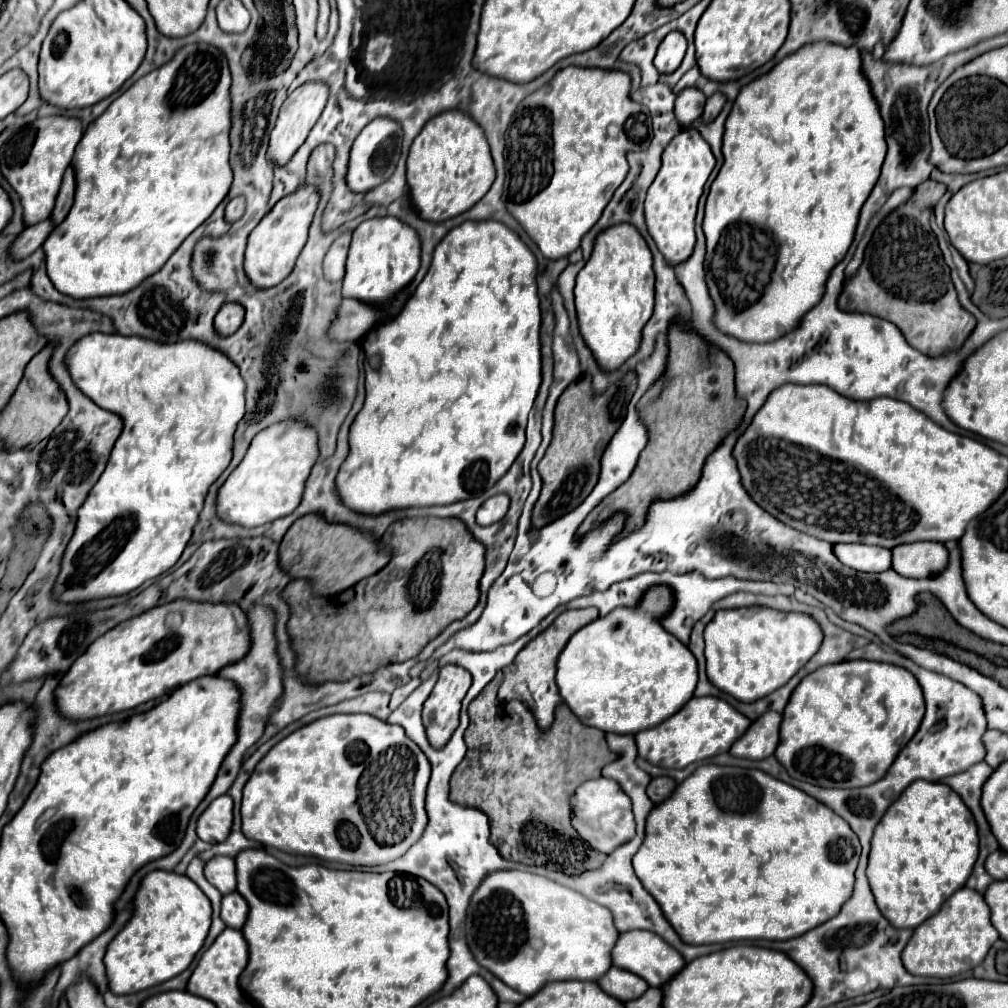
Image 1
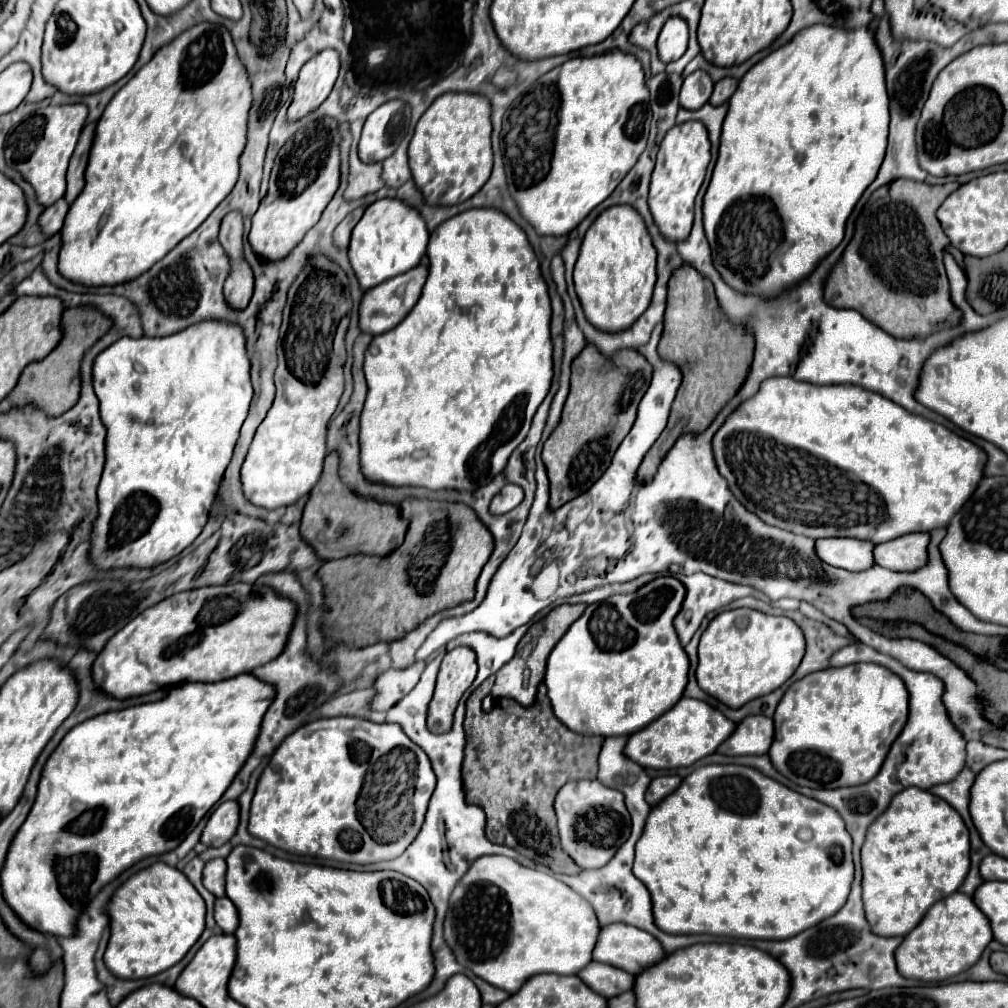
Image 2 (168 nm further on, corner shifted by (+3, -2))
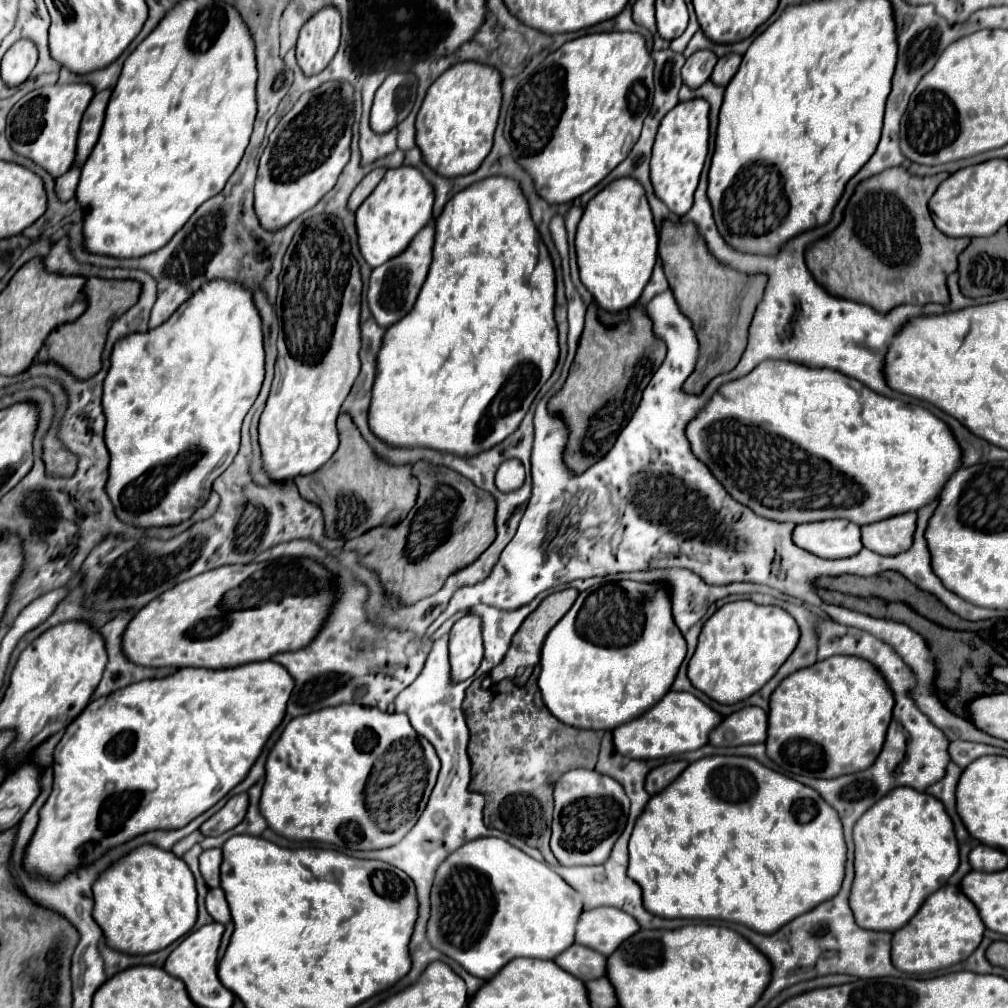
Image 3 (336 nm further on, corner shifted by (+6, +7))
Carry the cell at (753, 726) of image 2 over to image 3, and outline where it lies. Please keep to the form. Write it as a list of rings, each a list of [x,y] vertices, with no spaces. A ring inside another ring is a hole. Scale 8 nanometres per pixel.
[[[746,706],[726,716],[710,734],[712,746],[742,746],[766,740],[768,714],[758,706]]]

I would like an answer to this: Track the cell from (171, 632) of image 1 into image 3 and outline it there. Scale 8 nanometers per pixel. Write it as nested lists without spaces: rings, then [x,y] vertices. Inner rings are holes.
[[[274,560],[274,562],[258,562],[258,564],[248,564],[248,566],[220,566],[216,570],[204,572],[196,578],[184,580],[180,584],[176,584],[174,588],[162,592],[162,596],[154,598],[152,602],[148,602],[144,608],[140,608],[134,618],[128,622],[124,634],[122,634],[122,652],[124,656],[138,666],[146,666],[146,668],[164,668],[164,666],[174,666],[174,668],[210,668],[210,670],[220,670],[220,668],[232,668],[232,666],[240,666],[244,662],[258,662],[258,660],[268,660],[272,654],[278,652],[288,652],[288,650],[298,650],[300,646],[304,648],[306,644],[312,642],[312,638],[316,636],[316,632],[322,626],[322,620],[326,620],[330,604],[334,602],[334,584],[330,582],[330,574],[316,564],[314,560]]]

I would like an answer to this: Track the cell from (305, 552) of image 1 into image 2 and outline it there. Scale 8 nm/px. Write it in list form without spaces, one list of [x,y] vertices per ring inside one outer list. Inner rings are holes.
[[[331,451],[325,459],[323,475],[319,483],[311,489],[309,501],[301,519],[301,535],[313,545],[323,559],[341,559],[347,555],[367,553],[367,555],[387,555],[395,551],[407,533],[409,519],[401,517],[399,505],[379,503],[375,499],[351,493],[339,477],[339,453]]]

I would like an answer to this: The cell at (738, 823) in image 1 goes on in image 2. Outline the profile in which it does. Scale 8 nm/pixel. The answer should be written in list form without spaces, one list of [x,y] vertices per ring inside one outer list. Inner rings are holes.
[[[703,765],[683,779],[677,791],[667,795],[659,805],[655,805],[647,817],[643,835],[635,845],[633,875],[649,889],[653,901],[655,925],[665,933],[685,935],[685,933],[711,933],[711,935],[731,935],[747,939],[787,939],[797,933],[817,925],[819,921],[837,913],[847,901],[851,881],[853,881],[853,859],[851,859],[851,835],[845,829],[843,819],[835,809],[805,797],[775,779],[763,775],[753,767],[743,765]]]

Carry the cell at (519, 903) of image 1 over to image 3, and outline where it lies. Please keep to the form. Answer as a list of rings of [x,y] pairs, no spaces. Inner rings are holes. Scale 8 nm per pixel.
[[[478,838],[452,852],[438,868],[432,886],[432,916],[428,940],[462,968],[490,980],[514,958],[554,960],[574,944],[576,924],[584,910],[582,896],[568,886],[548,864],[538,862],[500,838]]]

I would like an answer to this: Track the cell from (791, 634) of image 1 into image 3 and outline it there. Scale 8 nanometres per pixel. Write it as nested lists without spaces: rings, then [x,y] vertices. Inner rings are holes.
[[[736,600],[724,604],[720,610],[712,614],[702,626],[698,646],[694,656],[688,664],[688,678],[690,682],[702,690],[706,696],[720,704],[734,704],[748,696],[752,696],[756,690],[760,690],[776,672],[778,668],[788,660],[788,656],[794,652],[800,638],[798,624],[788,612],[780,606],[760,606],[750,600]]]

